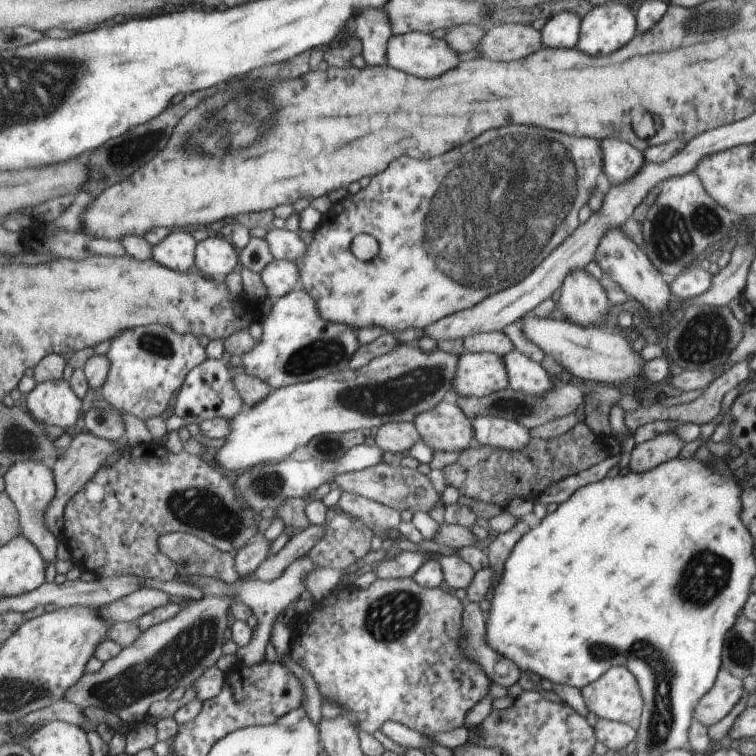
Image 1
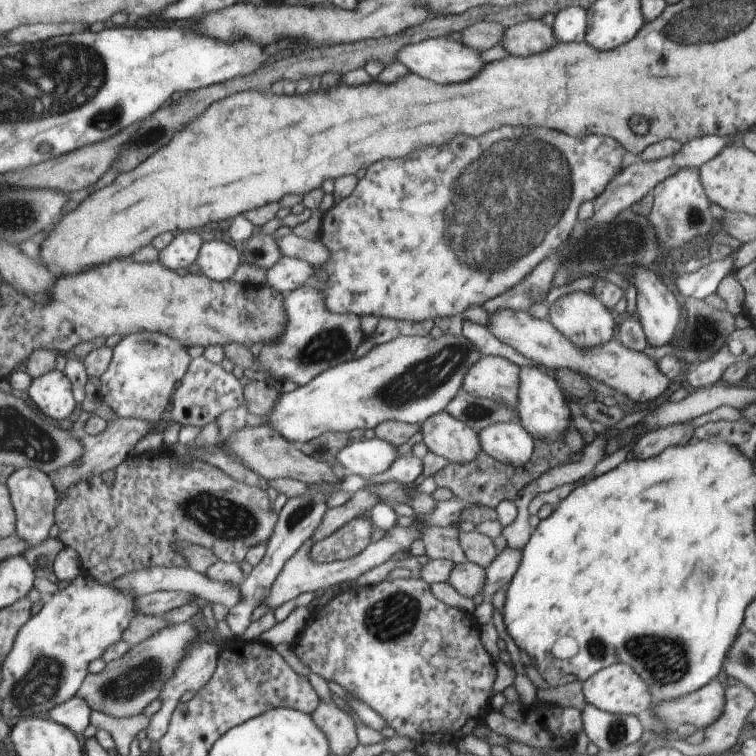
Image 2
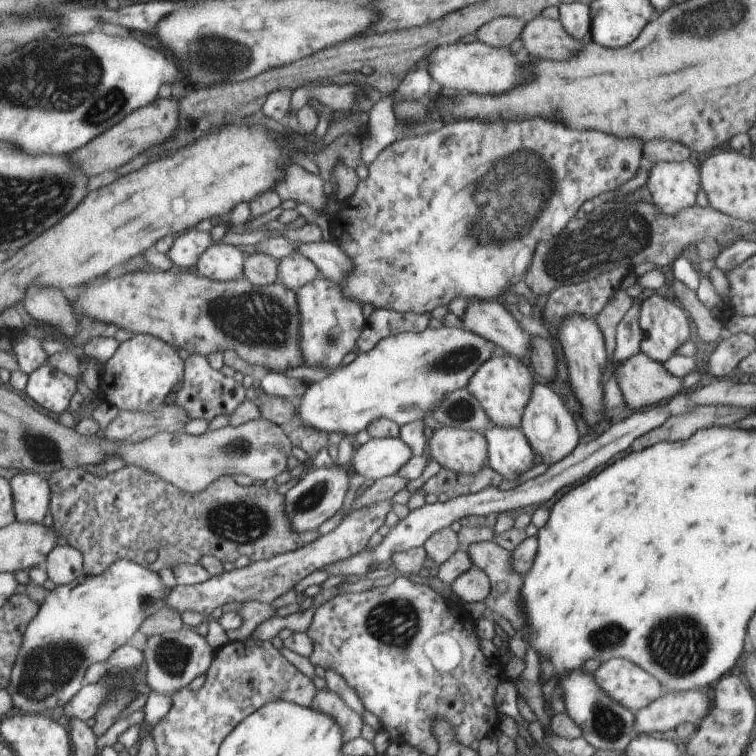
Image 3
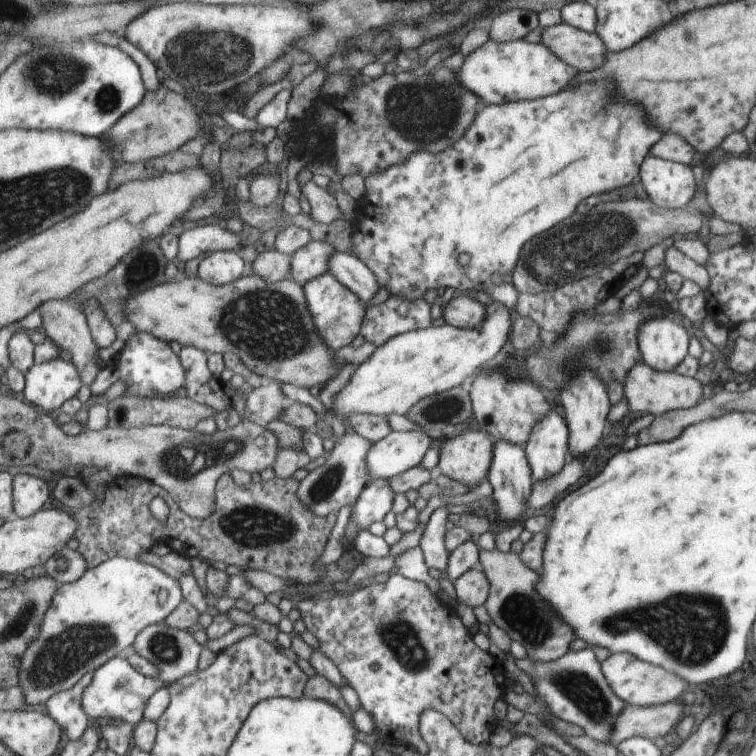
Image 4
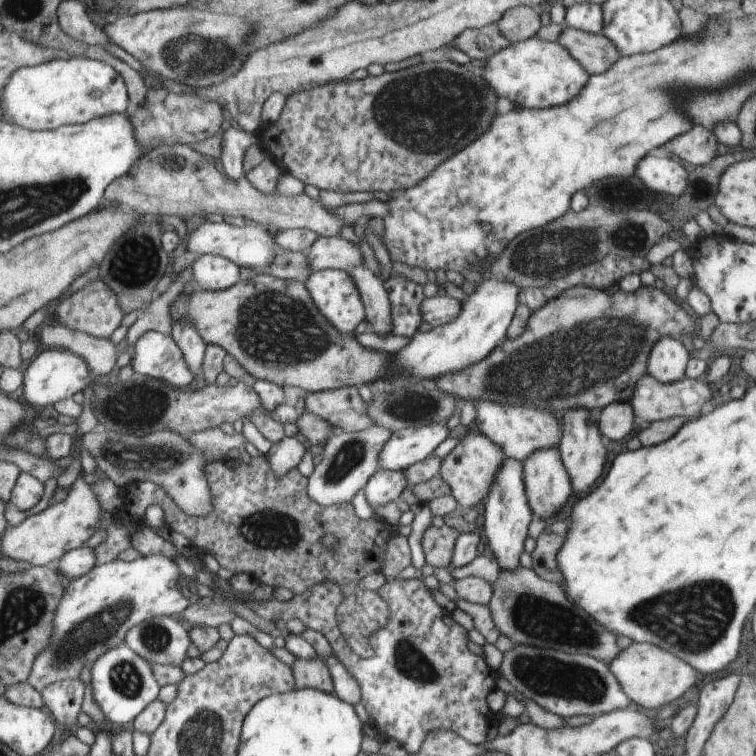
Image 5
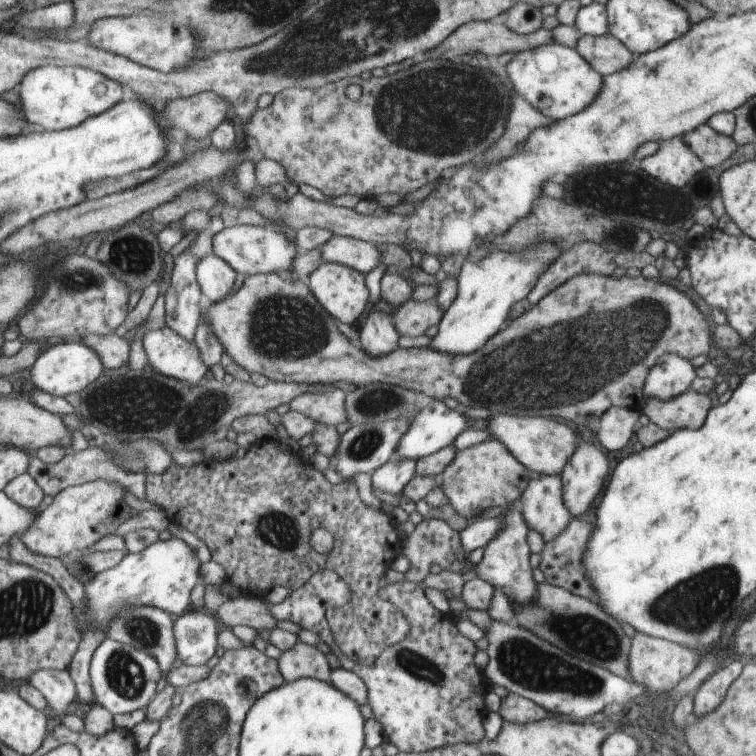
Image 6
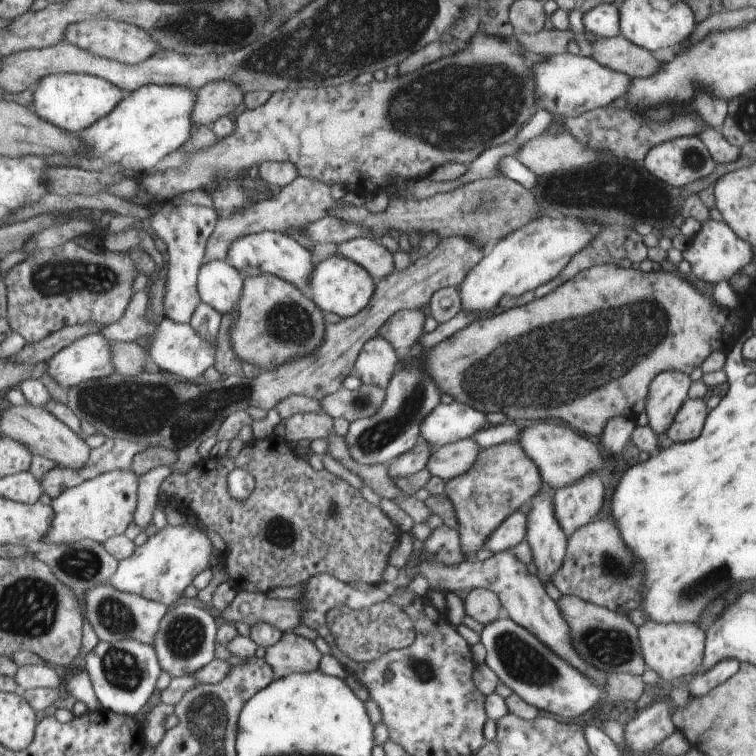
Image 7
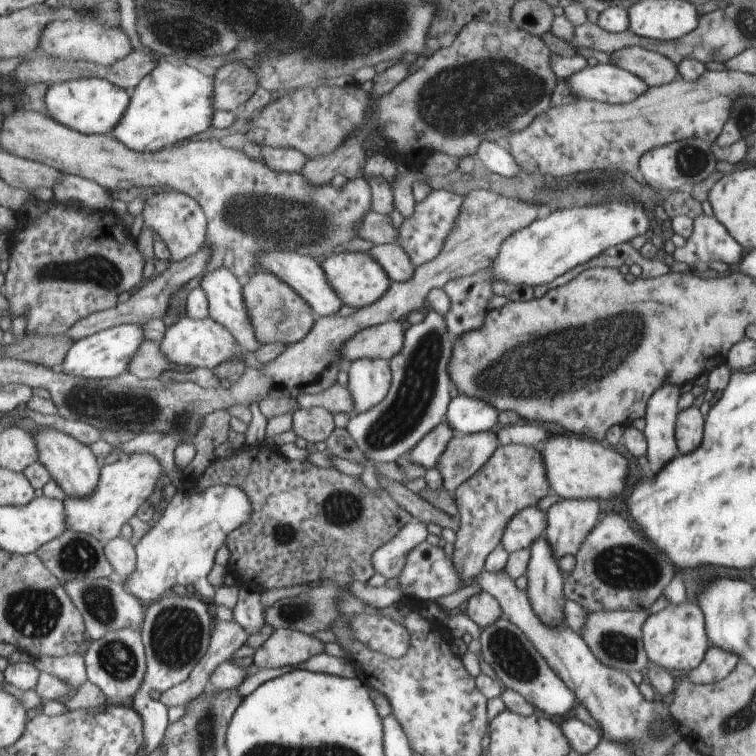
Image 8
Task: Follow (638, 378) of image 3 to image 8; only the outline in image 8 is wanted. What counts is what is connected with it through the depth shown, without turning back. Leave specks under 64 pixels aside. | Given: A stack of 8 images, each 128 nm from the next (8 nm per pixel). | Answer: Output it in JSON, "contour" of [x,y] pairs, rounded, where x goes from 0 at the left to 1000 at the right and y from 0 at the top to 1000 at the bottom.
{"contour":[[[919,537],[898,544],[892,563],[892,579],[896,582],[897,601],[911,601],[929,586],[930,553]]]}

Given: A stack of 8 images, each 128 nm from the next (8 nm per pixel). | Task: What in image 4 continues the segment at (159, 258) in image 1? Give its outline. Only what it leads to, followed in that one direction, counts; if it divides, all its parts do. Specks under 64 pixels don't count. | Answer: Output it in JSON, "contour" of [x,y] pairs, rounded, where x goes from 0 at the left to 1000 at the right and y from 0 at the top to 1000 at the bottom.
{"contour":[[[271,296],[242,306],[242,310],[235,312],[233,340],[246,347],[287,332],[316,335],[321,327],[316,311],[299,303],[296,298]]]}

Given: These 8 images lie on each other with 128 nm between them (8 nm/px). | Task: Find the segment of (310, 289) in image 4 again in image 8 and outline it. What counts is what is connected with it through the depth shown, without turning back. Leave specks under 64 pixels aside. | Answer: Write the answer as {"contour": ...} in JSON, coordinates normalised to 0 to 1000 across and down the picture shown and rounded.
{"contour":[[[484,333],[442,335],[438,340],[430,341],[425,348],[425,354],[431,362],[438,384],[448,392],[448,397],[471,409],[500,398],[517,376],[511,360],[505,357],[505,352]]]}

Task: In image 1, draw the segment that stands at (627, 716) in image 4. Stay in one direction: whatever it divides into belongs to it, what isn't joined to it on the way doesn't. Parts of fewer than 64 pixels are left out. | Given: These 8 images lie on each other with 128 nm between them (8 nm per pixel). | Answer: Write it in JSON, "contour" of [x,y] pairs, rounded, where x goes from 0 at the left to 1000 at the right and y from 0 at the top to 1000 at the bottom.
{"contour":[[[959,885],[952,886],[943,910],[918,934],[919,955],[938,962],[951,955],[981,921],[981,899]]]}

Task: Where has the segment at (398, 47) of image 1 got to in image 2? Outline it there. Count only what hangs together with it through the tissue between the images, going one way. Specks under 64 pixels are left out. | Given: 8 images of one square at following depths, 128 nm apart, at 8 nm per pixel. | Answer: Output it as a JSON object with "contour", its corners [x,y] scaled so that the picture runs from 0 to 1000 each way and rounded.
{"contour":[[[578,49],[562,52],[545,60],[536,60],[525,71],[525,82],[536,85],[546,98],[554,98],[557,103],[565,103],[570,108],[581,111],[602,111],[615,108],[623,101],[628,101],[636,90],[640,90],[639,79],[634,73],[636,69],[615,61],[604,53],[595,53],[593,49]]]}

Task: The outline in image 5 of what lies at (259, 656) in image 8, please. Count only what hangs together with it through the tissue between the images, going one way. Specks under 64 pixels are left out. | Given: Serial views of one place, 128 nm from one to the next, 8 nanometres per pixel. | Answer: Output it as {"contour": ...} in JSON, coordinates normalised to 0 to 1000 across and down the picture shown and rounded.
{"contour":[[[426,870],[390,872],[385,886],[389,893],[390,910],[410,910],[440,917],[440,899],[437,897],[435,886]]]}

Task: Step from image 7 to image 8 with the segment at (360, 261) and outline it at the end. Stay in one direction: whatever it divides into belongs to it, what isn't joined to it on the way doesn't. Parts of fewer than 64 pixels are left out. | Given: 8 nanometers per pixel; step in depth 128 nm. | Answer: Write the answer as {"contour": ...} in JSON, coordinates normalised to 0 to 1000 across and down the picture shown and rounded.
{"contour":[[[524,321],[493,324],[484,335],[505,352],[517,373],[533,374],[545,368],[549,351]]]}

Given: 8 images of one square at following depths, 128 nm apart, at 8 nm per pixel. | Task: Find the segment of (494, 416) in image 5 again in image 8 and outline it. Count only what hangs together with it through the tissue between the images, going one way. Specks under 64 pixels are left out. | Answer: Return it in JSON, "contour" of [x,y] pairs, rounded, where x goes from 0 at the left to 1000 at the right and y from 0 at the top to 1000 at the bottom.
{"contour":[[[731,575],[713,593],[724,623],[728,649],[742,660],[808,661],[827,643],[829,611],[812,593],[798,585],[763,575]]]}

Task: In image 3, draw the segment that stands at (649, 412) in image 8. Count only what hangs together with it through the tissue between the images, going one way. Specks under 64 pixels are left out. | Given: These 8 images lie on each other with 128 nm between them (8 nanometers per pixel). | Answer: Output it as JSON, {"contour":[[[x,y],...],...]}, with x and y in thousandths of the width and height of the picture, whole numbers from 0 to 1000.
{"contour":[[[865,389],[849,397],[844,430],[849,439],[844,459],[856,474],[874,481],[890,472],[890,463],[896,463],[911,447],[906,415],[888,402],[888,397],[880,399]]]}

